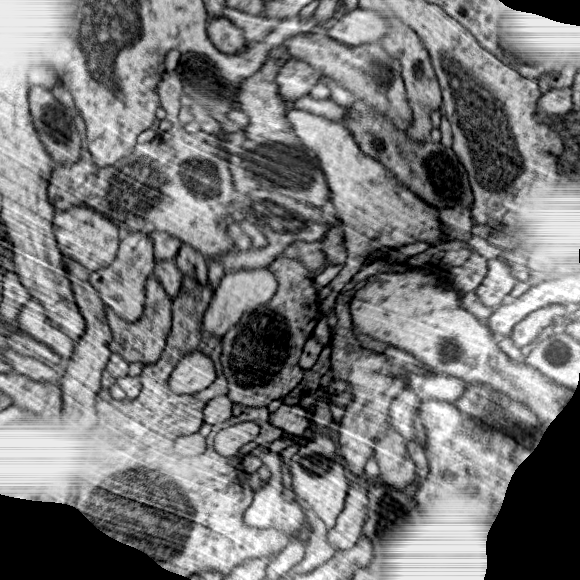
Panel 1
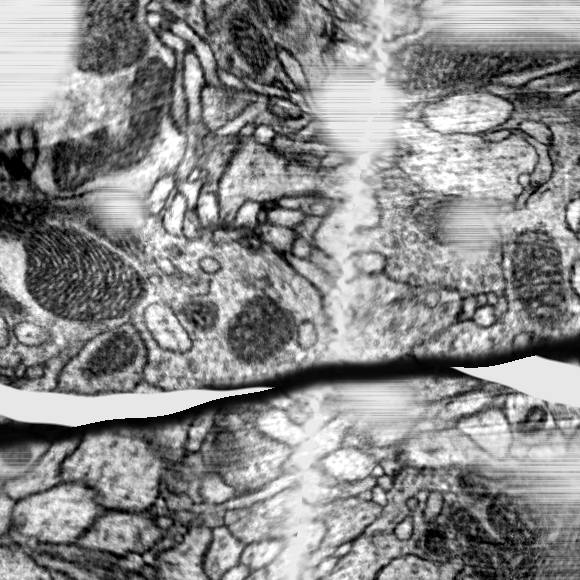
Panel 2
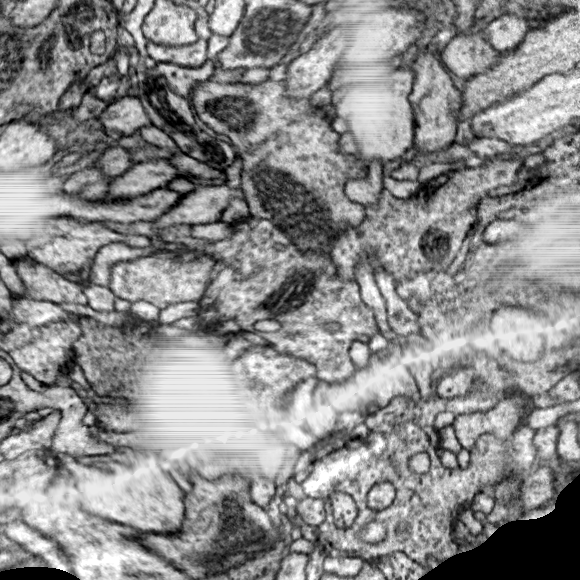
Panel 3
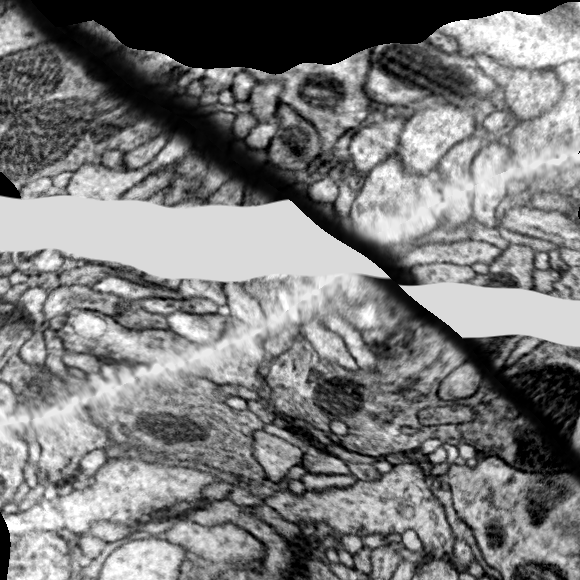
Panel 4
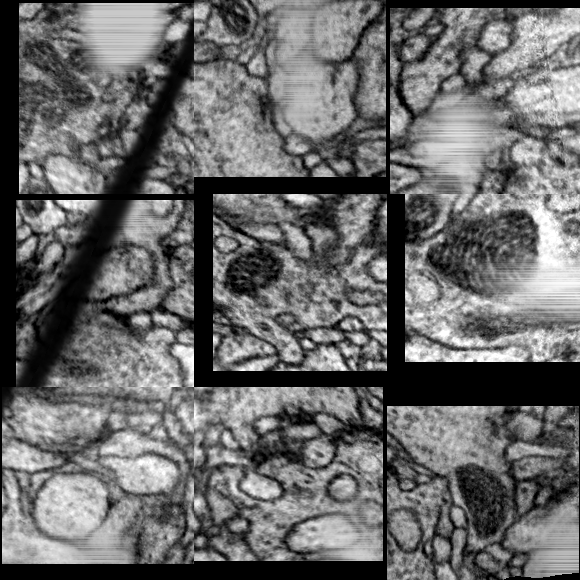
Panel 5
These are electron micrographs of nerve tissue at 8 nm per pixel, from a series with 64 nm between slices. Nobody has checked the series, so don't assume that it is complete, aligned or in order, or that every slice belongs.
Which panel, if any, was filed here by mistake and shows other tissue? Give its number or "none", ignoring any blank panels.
1

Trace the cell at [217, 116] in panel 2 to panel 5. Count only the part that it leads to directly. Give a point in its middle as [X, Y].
[403, 472]

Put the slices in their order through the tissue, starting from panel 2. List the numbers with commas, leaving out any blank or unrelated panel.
2, 4, 5, 3

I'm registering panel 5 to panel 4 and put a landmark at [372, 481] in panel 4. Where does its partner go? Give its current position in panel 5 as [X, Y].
[292, 358]

